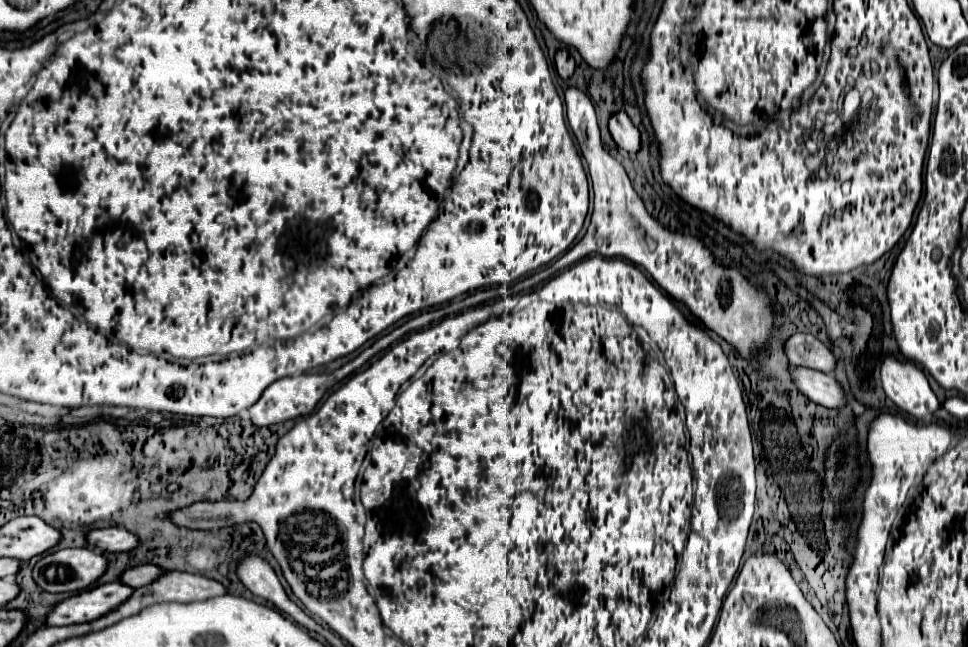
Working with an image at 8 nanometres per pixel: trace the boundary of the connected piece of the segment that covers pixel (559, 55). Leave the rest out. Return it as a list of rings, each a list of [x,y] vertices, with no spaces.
[[[560,48],[556,52],[554,62],[556,62],[556,70],[558,70],[558,74],[560,74],[562,80],[566,80],[566,78],[572,76],[572,72],[574,72],[574,58],[568,54],[566,48]]]

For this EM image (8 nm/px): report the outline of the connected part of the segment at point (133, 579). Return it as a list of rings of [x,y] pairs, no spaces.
[[[134,566],[134,568],[126,568],[122,574],[120,574],[120,582],[126,584],[126,586],[132,586],[132,588],[138,588],[138,586],[146,586],[150,582],[154,582],[164,570],[158,568],[158,566]]]

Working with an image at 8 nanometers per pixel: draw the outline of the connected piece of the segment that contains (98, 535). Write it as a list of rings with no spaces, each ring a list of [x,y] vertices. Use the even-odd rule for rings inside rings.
[[[122,526],[90,530],[86,542],[90,548],[98,548],[100,552],[128,552],[138,546],[138,538]]]

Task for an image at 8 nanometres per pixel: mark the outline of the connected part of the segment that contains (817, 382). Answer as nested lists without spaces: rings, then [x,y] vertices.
[[[788,366],[788,372],[794,386],[812,402],[828,408],[838,408],[844,404],[844,392],[830,374],[822,374],[820,370],[806,370],[804,366]]]

